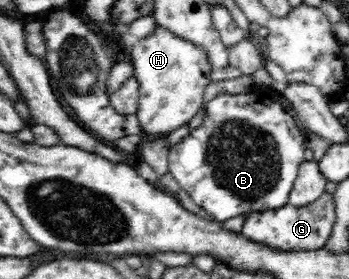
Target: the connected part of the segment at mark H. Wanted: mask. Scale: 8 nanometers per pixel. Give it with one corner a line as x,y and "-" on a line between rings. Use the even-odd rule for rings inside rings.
157,25
157,27
154,27
154,33
150,33
144,39
138,40
126,50
125,55
131,60
133,65
132,75
139,83
139,98
135,114
143,136
167,136
172,131
180,129
182,125
189,123
192,117
198,113
198,109
202,107
204,89
212,81
209,77
213,69
206,52
191,41
186,41
161,25

